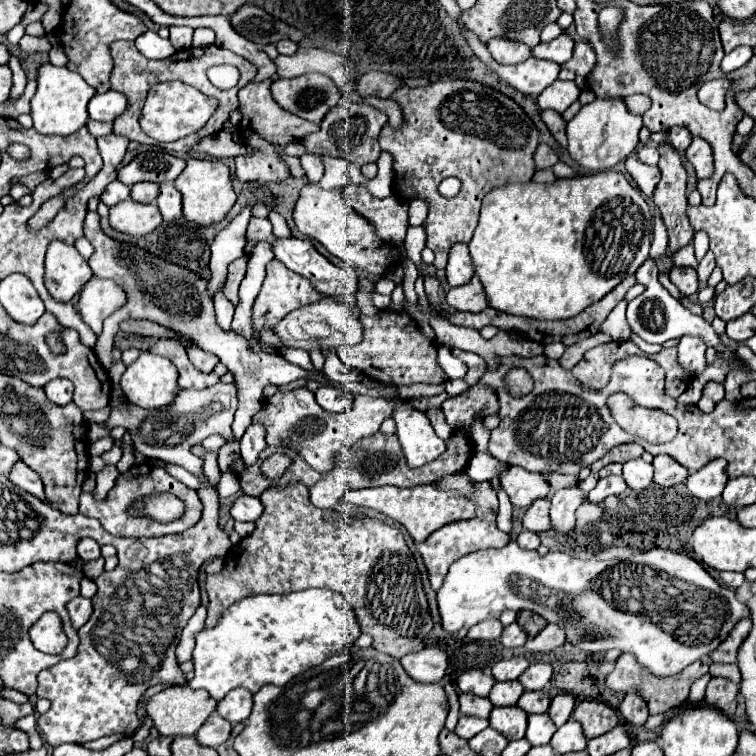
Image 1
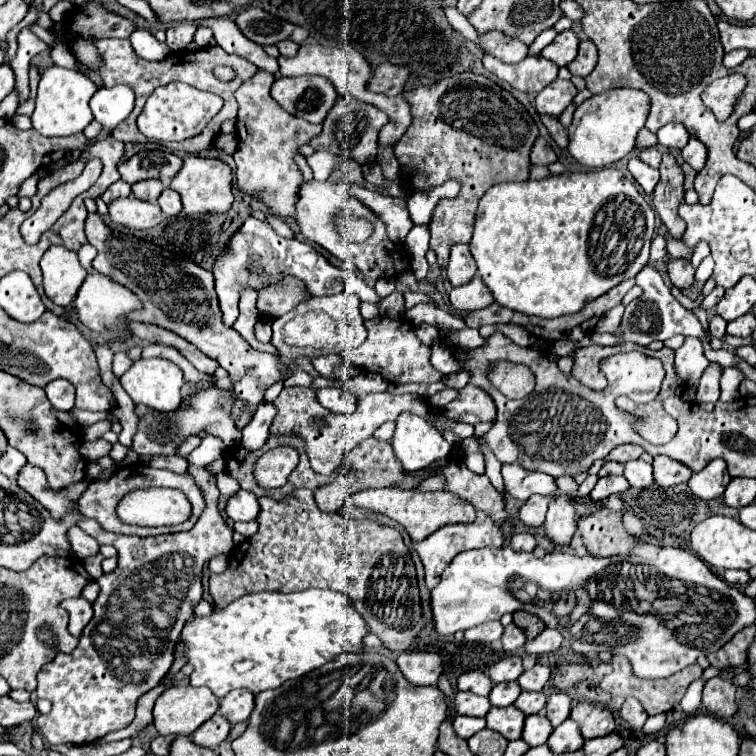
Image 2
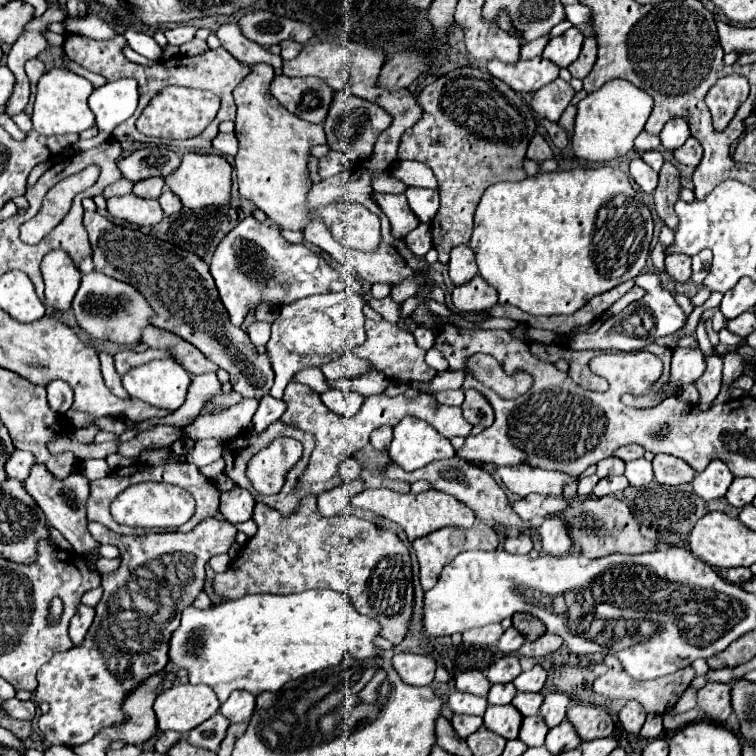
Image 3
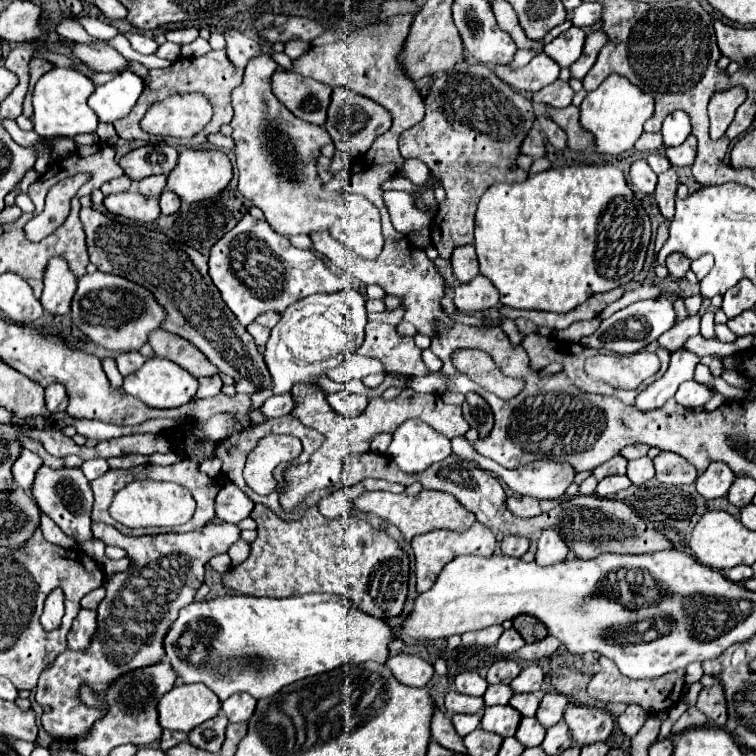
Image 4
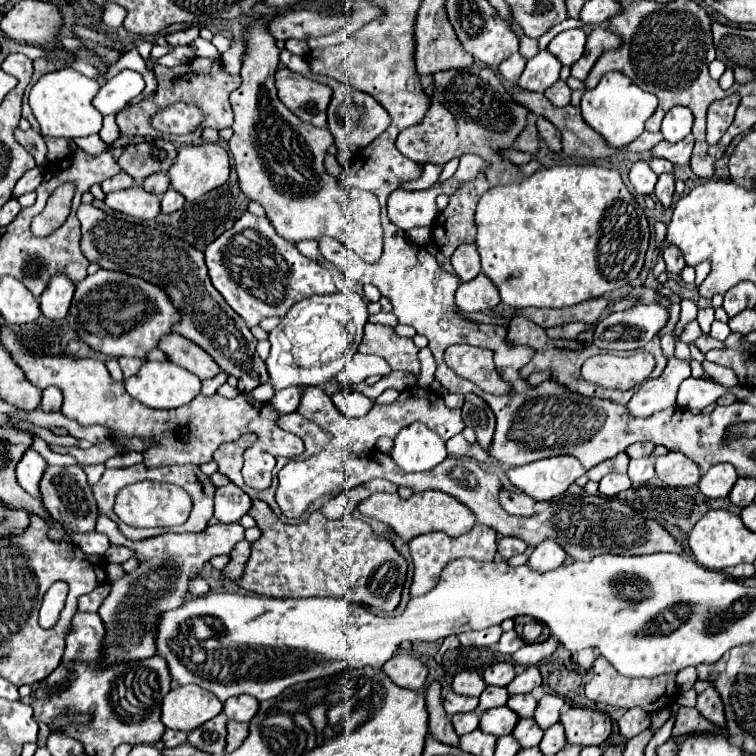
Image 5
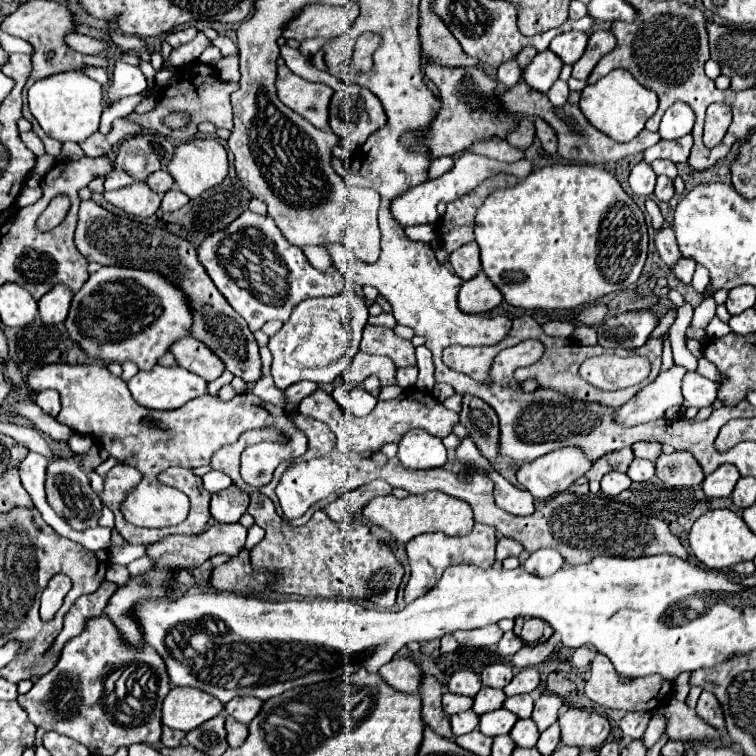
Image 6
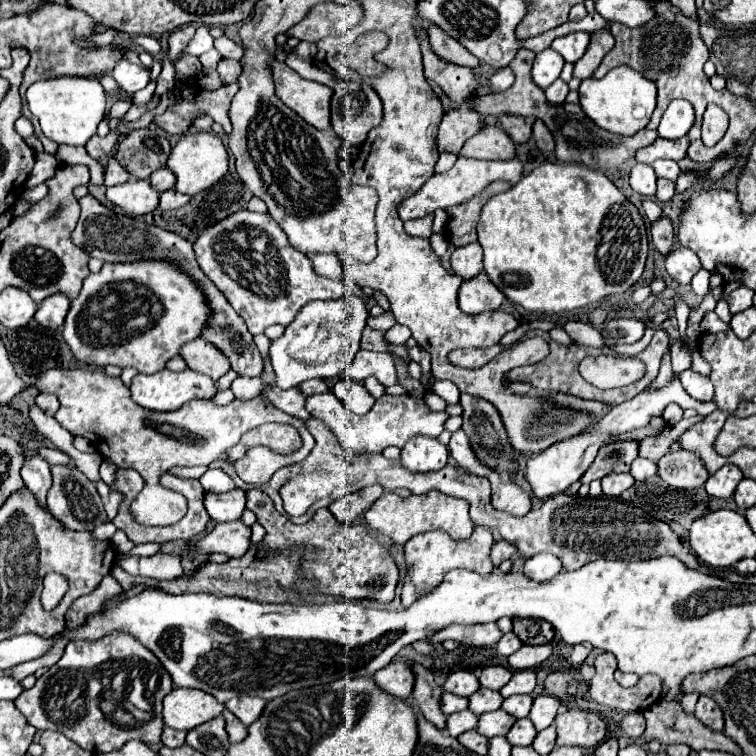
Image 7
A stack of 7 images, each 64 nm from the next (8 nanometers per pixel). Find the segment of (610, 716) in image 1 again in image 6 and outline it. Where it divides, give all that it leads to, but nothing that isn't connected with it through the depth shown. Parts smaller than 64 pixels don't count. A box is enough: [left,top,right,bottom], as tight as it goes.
[558,708,610,748]

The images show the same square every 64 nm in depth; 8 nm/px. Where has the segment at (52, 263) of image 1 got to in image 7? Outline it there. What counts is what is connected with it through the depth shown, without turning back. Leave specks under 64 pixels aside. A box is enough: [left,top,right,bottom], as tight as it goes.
[34,294,70,328]

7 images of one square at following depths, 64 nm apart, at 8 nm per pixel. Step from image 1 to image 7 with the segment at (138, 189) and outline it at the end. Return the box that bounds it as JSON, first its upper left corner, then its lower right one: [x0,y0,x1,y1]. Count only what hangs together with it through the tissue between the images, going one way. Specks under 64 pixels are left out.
[150,168,176,192]

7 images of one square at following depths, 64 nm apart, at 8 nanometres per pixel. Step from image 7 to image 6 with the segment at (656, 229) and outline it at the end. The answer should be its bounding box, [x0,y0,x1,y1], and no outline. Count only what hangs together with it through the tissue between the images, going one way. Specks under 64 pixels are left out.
[654,224,680,266]

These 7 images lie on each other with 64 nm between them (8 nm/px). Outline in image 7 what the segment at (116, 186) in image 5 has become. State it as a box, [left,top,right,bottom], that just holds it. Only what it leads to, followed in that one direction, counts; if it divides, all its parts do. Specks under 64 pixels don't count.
[104,156,130,186]

